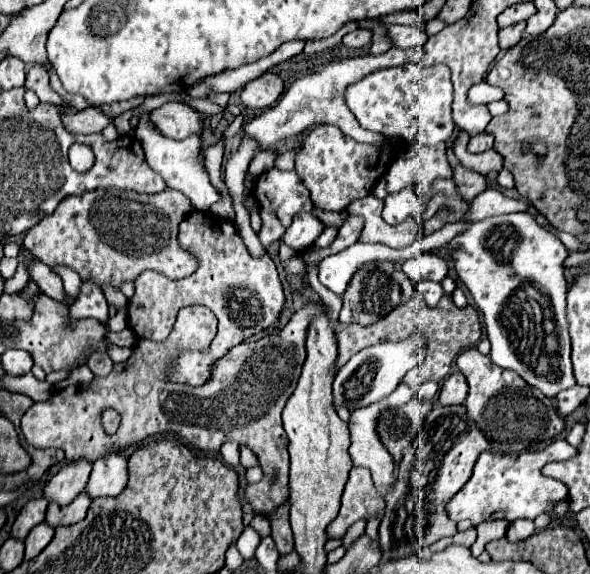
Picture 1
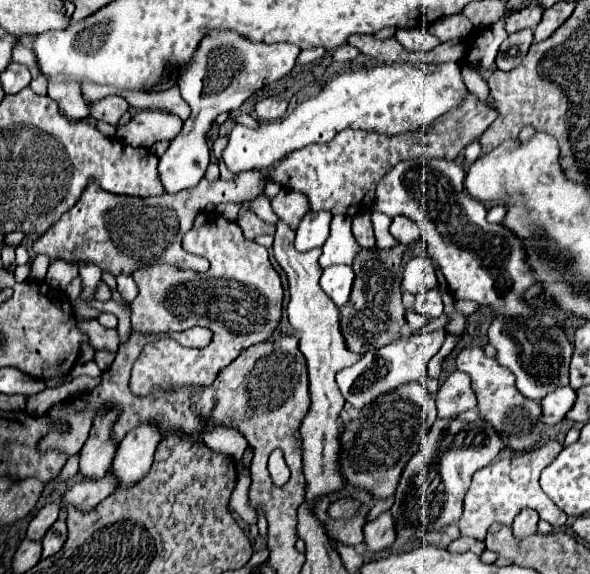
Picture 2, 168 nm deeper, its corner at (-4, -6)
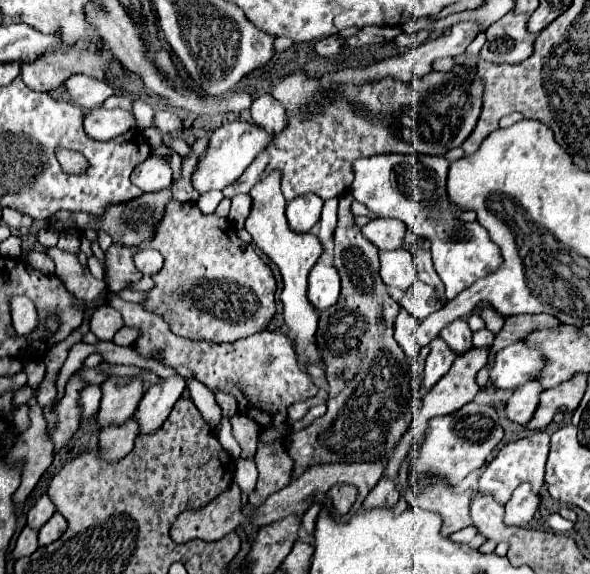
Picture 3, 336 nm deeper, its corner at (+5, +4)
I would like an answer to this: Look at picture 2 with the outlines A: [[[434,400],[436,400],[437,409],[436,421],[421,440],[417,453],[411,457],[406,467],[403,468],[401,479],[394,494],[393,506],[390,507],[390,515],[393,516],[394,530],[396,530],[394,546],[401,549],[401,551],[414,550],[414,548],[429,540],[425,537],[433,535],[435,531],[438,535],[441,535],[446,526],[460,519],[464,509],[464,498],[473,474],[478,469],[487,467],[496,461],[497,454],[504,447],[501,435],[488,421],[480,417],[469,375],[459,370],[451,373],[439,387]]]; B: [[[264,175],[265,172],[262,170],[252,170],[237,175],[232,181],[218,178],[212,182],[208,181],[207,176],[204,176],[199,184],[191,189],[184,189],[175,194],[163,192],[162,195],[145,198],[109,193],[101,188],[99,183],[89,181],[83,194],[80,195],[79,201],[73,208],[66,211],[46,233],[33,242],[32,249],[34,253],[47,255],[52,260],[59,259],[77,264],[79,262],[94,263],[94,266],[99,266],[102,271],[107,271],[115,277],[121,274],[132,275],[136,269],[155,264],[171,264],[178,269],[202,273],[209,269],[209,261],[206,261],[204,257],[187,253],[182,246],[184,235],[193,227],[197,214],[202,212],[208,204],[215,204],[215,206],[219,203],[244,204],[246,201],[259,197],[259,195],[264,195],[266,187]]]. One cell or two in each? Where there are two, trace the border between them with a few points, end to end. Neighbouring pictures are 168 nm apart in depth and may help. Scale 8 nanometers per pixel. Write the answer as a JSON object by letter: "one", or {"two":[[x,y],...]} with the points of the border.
{"A":{"two":[[475,408],[465,410],[452,417],[436,418]]},"B":"one"}

